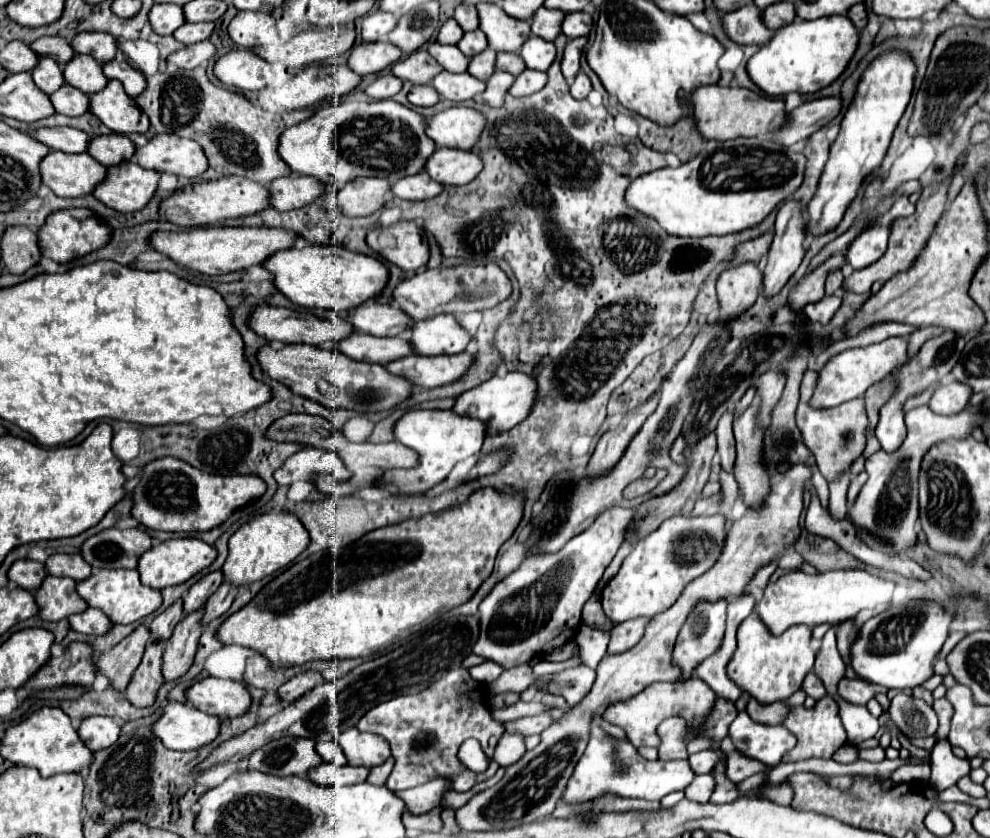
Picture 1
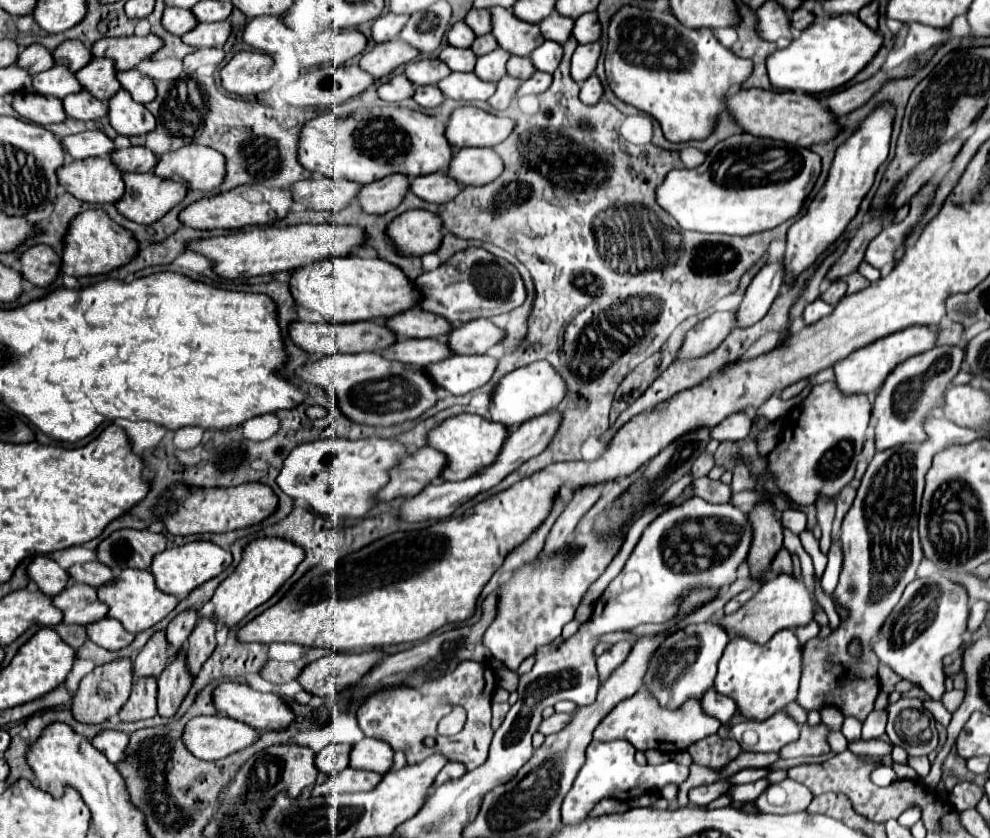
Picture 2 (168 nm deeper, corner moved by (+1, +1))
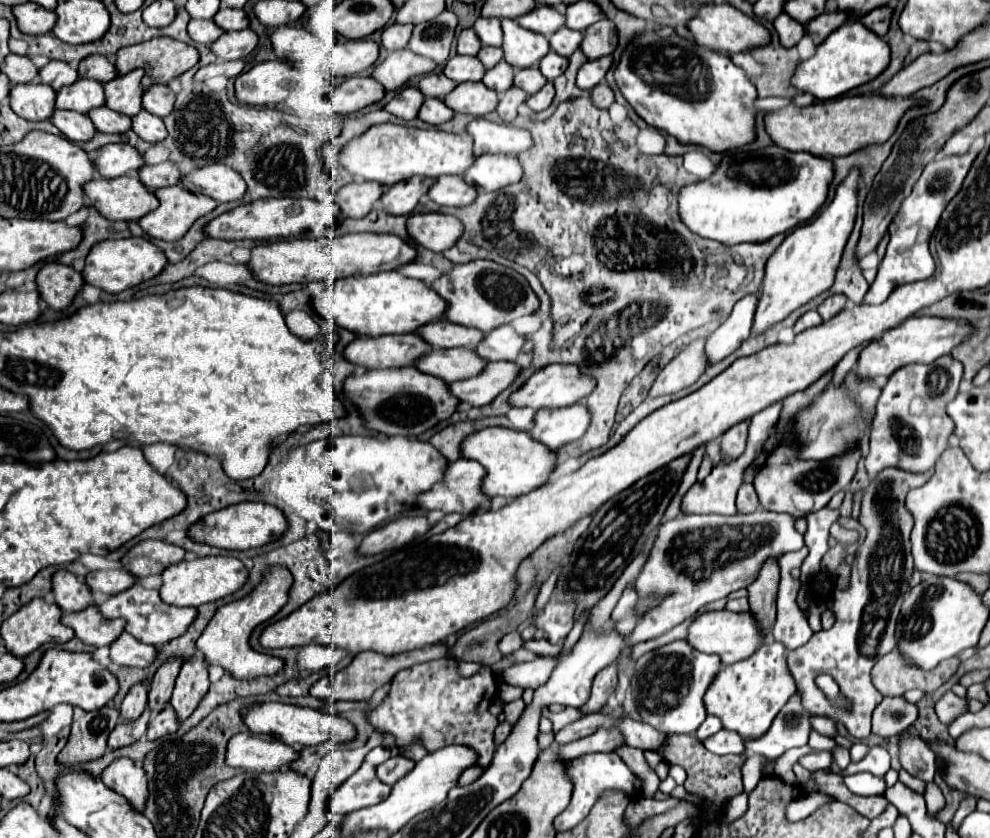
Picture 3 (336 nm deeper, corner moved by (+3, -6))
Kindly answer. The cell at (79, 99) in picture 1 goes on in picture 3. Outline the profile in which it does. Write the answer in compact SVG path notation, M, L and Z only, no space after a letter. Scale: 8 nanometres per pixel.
M97 108L89 112L89 118L97 126L99 132L111 132L111 134L125 134L131 130L131 118L125 114L119 114L111 108Z

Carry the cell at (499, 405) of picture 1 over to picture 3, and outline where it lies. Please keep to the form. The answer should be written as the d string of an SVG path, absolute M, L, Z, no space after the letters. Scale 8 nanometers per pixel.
M549 364L535 372L523 388L513 392L511 404L517 408L531 406L531 408L557 408L557 406L571 406L577 402L583 402L593 390L595 390L595 378L587 374L579 374L577 364Z

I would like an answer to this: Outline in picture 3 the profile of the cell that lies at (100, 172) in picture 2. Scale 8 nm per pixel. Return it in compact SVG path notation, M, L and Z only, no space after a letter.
M121 176L115 180L95 178L85 188L85 196L107 220L137 222L159 206L155 192L151 192L139 176Z

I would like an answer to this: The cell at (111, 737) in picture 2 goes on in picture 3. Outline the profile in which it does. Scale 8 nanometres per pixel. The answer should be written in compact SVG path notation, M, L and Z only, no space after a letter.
M119 758L103 772L103 782L109 790L119 792L135 812L145 810L145 802L149 798L147 776L143 768L137 768L129 758Z

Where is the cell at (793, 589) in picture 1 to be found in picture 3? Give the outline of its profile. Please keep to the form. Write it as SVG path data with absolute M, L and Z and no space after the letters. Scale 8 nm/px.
M709 610L709 612L695 616L685 640L699 652L717 654L721 658L721 664L727 666L727 664L749 658L763 644L763 634L749 612L747 614L733 614L729 610L719 610L719 612Z

